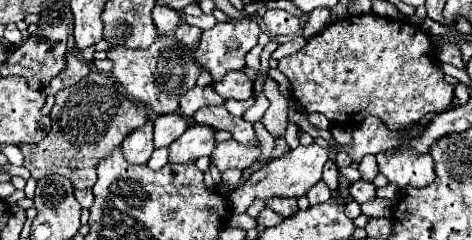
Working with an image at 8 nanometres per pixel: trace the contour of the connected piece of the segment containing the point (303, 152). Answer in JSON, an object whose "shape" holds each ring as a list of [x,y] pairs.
{"shape":[[[311,143],[307,147],[299,145],[287,157],[271,159],[265,167],[255,171],[239,189],[235,189],[229,195],[231,213],[235,213],[235,215],[245,213],[255,199],[261,199],[261,201],[267,201],[271,197],[297,197],[299,199],[301,195],[305,195],[321,179],[321,171],[323,171],[323,181],[327,183],[327,187],[331,191],[335,191],[339,185],[337,165],[333,161],[327,161],[327,165],[325,165],[325,161],[327,161],[327,149],[319,147],[317,143]]]}

